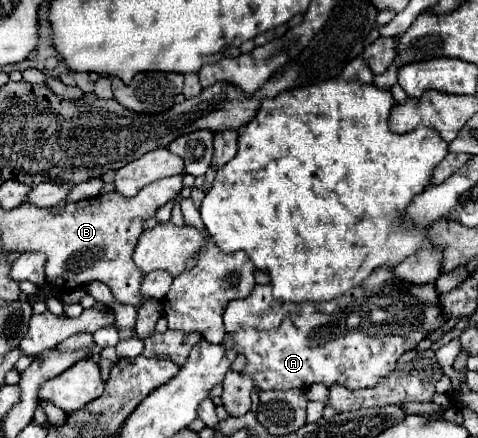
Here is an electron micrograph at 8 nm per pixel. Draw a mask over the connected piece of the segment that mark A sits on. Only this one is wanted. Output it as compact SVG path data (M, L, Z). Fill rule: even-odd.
M388 268L372 272L360 286L352 288L348 296L340 296L340 300L334 300L332 304L280 304L276 300L268 300L268 294L270 284L256 284L248 298L232 300L224 308L224 346L236 348L240 354L244 352L244 374L248 374L254 380L254 386L260 390L306 390L314 382L322 382L326 386L340 382L348 388L374 386L380 378L392 372L396 360L404 352L416 348L416 344L444 320L438 308L434 284L424 288L404 284L402 280L396 280Z

